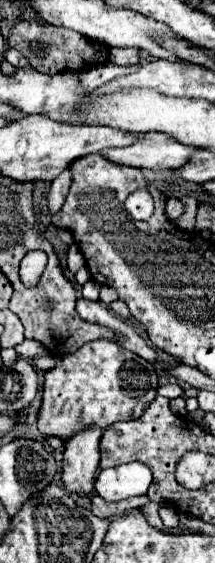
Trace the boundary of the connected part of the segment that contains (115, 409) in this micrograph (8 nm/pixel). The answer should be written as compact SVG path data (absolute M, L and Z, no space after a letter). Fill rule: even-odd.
M93 340L75 354L55 358L57 364L45 374L43 404L37 414L37 428L47 436L57 436L65 444L69 436L85 428L109 428L115 422L137 420L157 396L159 376L155 364L131 356L123 358L123 348L111 340Z

